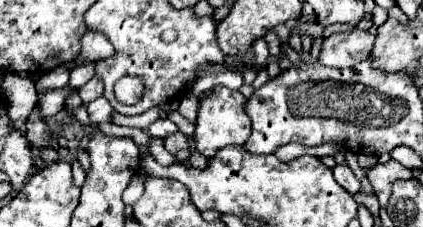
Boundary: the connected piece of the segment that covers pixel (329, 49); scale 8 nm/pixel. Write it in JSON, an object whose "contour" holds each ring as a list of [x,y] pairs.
{"contour":[[[354,28],[350,32],[336,32],[322,44],[320,62],[332,68],[346,68],[370,56],[374,36],[368,30]]]}

